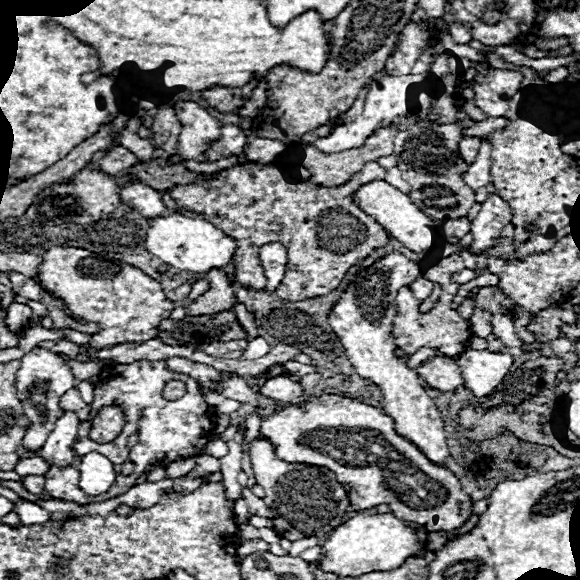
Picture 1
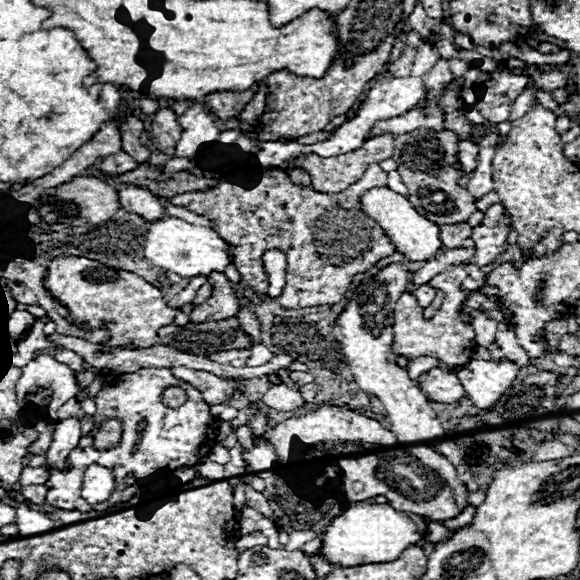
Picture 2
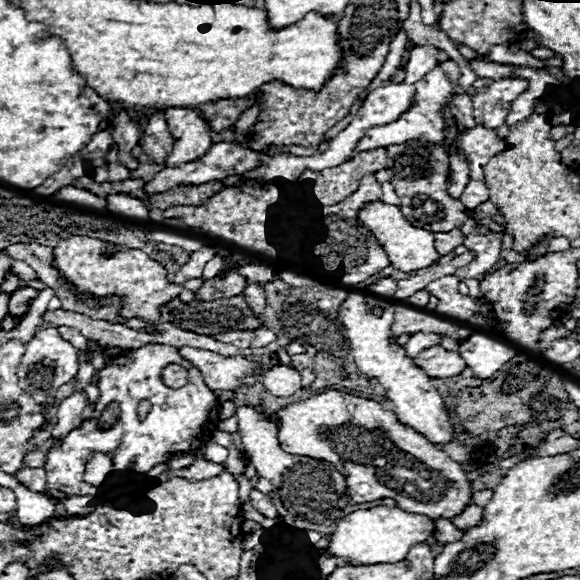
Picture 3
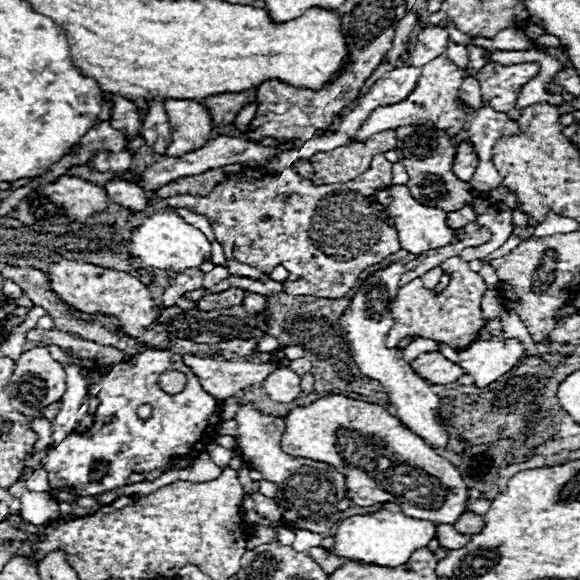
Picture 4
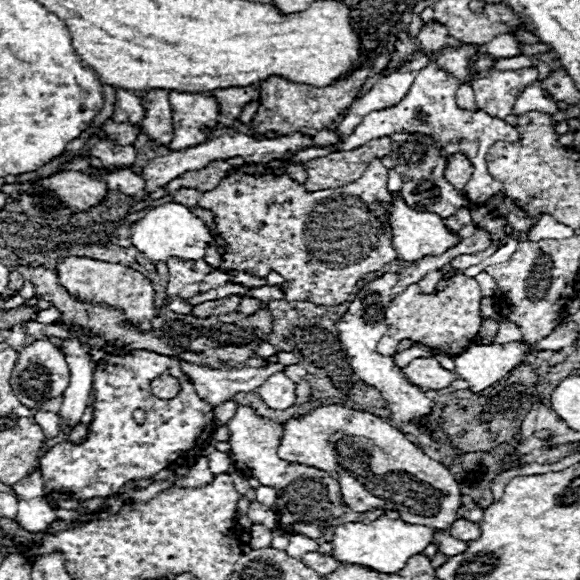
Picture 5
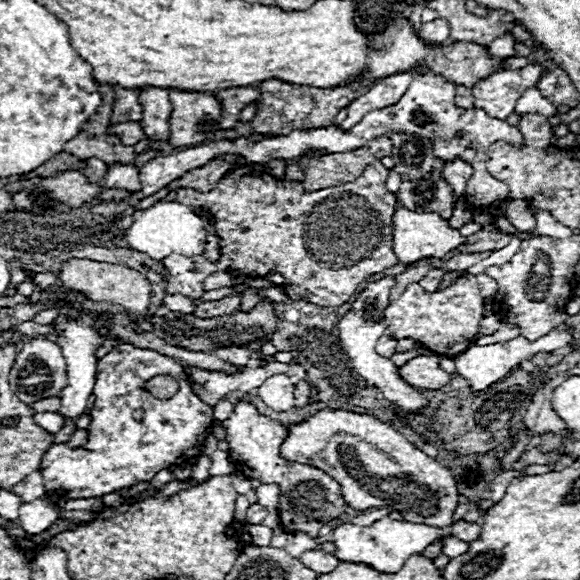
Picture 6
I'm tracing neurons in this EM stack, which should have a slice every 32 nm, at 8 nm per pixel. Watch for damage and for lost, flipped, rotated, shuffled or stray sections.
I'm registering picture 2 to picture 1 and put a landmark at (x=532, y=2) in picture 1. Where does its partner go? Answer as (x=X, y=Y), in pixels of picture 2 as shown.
(x=533, y=6)

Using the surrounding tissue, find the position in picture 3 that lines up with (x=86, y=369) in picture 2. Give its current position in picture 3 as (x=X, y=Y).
(x=89, y=346)

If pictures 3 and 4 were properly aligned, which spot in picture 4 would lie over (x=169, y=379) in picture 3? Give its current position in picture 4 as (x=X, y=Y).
(x=169, y=385)

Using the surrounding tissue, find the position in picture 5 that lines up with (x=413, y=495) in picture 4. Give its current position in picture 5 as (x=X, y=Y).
(x=408, y=501)

